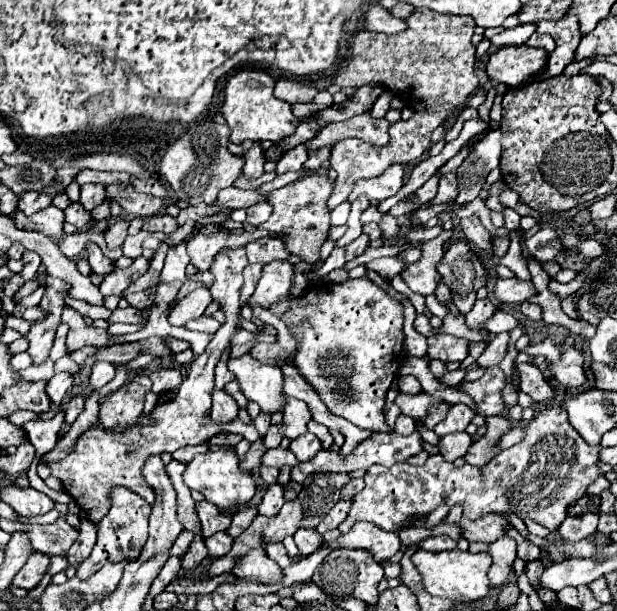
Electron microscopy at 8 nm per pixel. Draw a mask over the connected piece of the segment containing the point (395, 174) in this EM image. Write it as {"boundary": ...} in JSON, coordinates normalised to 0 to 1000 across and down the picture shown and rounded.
{"boundary":[[[637,268],[624,285],[611,288],[611,291],[598,291],[598,295],[579,295],[579,301],[572,304],[572,314],[566,318],[566,331],[579,327],[582,321],[595,321],[601,331],[614,331],[624,327],[637,318],[643,318],[643,311],[653,304],[653,272]]]}

